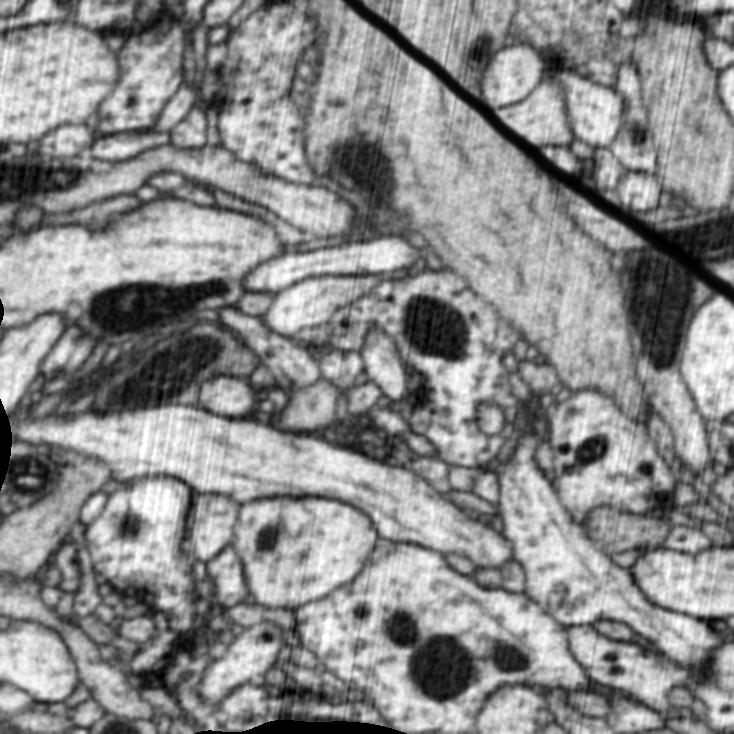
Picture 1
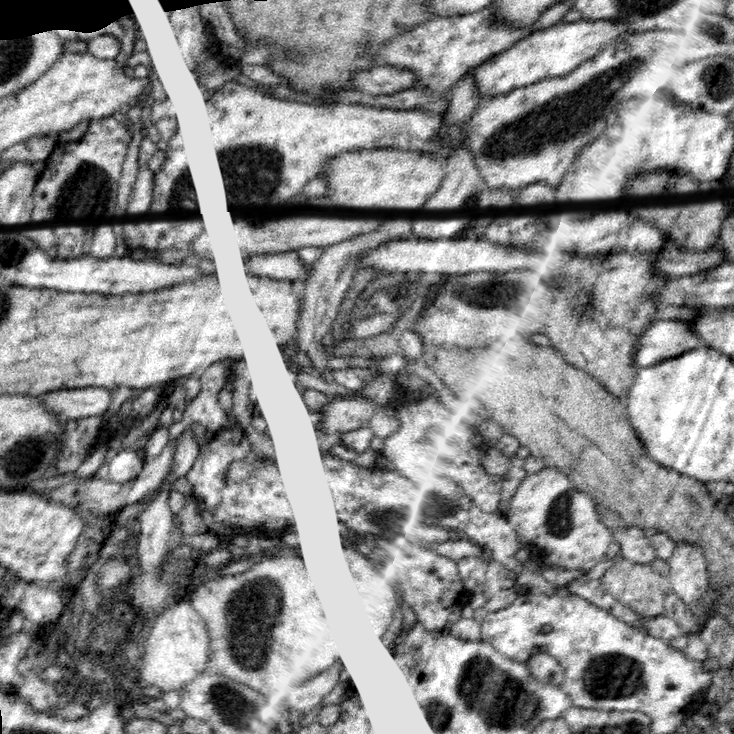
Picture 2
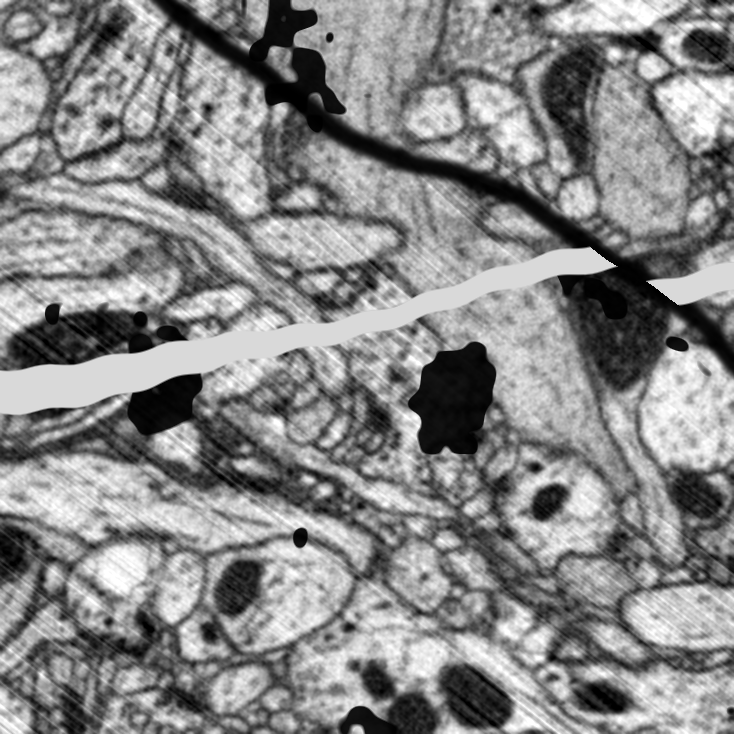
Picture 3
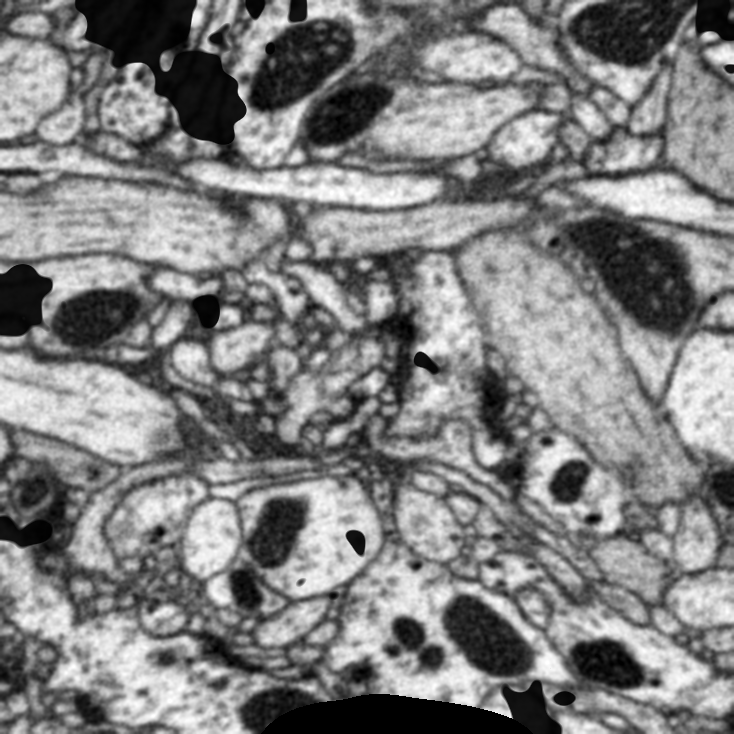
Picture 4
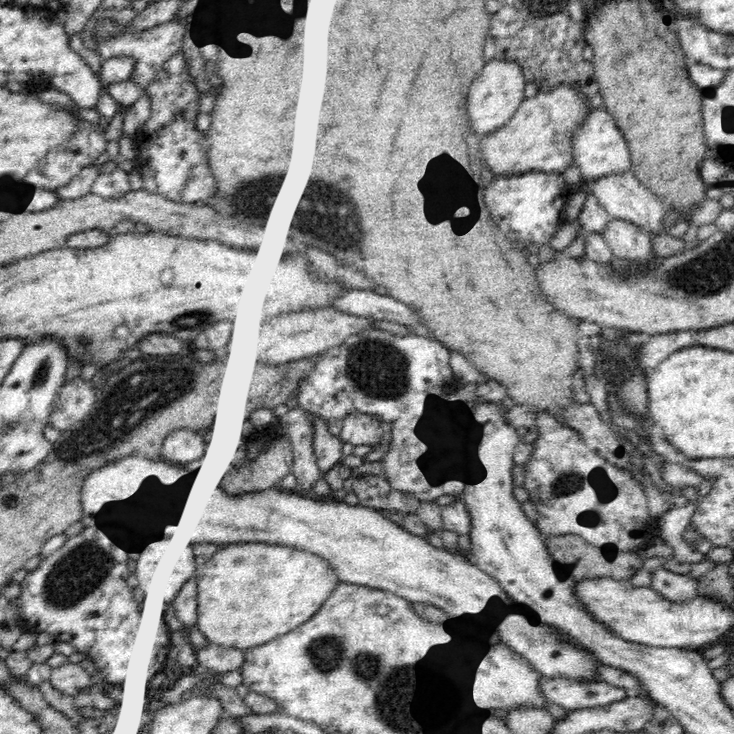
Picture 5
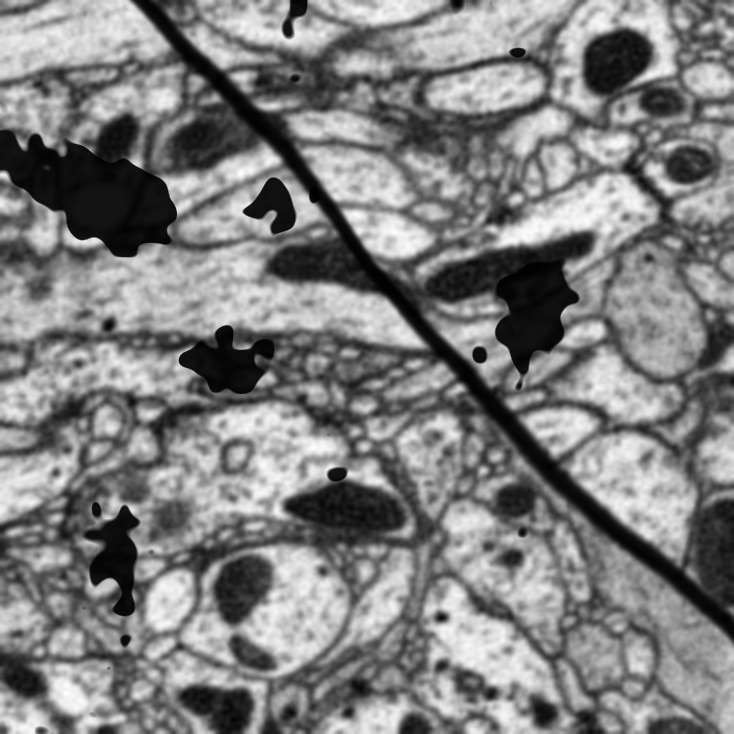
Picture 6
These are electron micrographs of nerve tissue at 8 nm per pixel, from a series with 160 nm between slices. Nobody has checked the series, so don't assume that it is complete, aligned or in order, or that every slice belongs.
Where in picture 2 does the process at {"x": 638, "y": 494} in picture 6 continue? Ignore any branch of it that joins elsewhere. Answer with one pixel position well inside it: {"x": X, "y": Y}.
{"x": 700, "y": 413}

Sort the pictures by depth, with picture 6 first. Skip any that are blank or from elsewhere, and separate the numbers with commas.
6, 2, 4, 3, 1, 5

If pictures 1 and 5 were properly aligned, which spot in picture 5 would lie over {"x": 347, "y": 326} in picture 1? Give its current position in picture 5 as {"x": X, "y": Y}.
{"x": 313, "y": 371}

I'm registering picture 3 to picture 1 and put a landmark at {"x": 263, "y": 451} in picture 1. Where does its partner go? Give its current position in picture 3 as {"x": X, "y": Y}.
{"x": 226, "y": 508}

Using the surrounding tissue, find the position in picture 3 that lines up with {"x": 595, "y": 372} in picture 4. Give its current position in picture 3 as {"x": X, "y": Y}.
{"x": 561, "y": 398}

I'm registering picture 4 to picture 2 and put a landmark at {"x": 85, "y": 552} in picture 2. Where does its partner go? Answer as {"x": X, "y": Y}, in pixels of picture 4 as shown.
{"x": 139, "y": 427}

